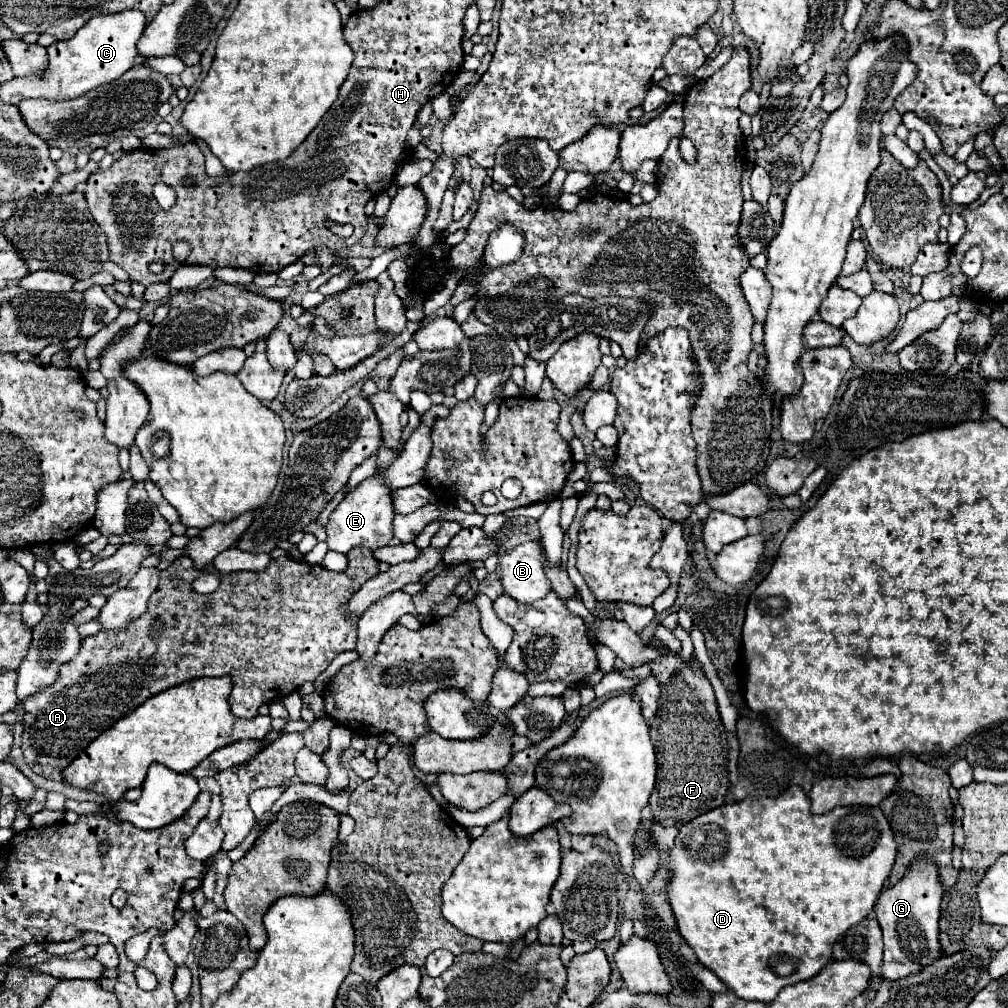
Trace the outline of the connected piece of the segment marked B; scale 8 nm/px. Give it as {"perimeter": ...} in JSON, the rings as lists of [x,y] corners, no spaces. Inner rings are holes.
{"perimeter":[[[528,541],[514,547],[500,559],[500,581],[504,593],[520,603],[532,603],[552,591],[546,579],[546,549],[542,541]]]}

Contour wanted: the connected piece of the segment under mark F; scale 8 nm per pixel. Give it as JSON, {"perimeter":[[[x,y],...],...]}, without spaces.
{"perimeter":[[[656,637],[648,641],[648,647],[660,647],[660,651],[664,651],[660,659],[648,663],[662,689],[660,707],[650,721],[650,737],[656,751],[658,773],[648,805],[654,821],[664,827],[674,827],[726,803],[730,745],[718,713],[714,689],[696,655],[692,655],[690,661],[684,661],[680,653],[670,651]]]}

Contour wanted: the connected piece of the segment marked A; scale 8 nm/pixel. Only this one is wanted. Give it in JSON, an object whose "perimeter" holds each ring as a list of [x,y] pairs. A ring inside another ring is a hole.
{"perimeter":[[[356,547],[348,555],[348,569],[344,573],[332,573],[322,565],[310,565],[296,559],[272,559],[266,571],[234,571],[222,575],[214,565],[202,571],[192,569],[188,555],[180,555],[174,563],[160,573],[160,587],[152,593],[148,601],[148,611],[140,615],[126,631],[100,631],[98,635],[86,637],[80,651],[72,663],[60,667],[56,683],[40,695],[30,695],[24,701],[24,733],[22,751],[28,767],[46,777],[62,779],[62,769],[80,755],[90,741],[94,741],[102,731],[112,727],[118,719],[134,711],[146,699],[198,677],[232,677],[234,691],[230,697],[230,711],[234,717],[252,719],[258,715],[262,703],[272,703],[284,699],[288,693],[300,689],[304,681],[314,681],[336,655],[356,649],[356,625],[348,621],[346,603],[350,595],[360,589],[370,577],[380,573],[378,559],[366,547]],[[202,573],[216,573],[220,587],[216,593],[200,595],[188,583]],[[170,579],[180,579],[180,585],[172,585]],[[160,617],[164,621],[164,633],[158,639],[150,639],[150,621]]]}

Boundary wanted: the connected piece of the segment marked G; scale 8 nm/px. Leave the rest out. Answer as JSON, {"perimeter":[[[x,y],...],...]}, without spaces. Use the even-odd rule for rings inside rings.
{"perimeter":[[[918,857],[908,873],[892,887],[882,889],[876,901],[876,917],[884,933],[884,979],[902,979],[912,975],[936,959],[940,959],[940,903],[942,903],[942,887],[938,883],[938,869],[932,859]]]}

